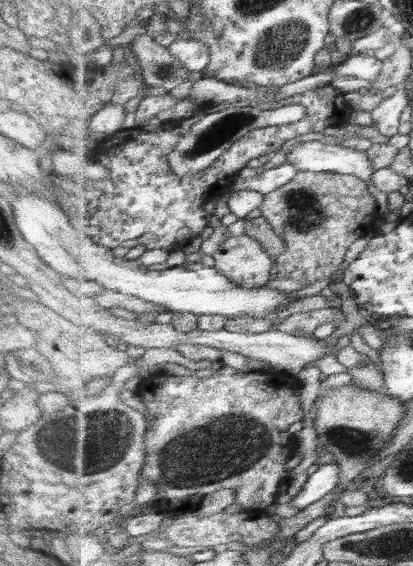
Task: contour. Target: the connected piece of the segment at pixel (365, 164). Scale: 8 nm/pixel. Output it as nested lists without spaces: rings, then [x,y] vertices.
[[[306,141],[295,146],[287,154],[287,163],[294,164],[300,171],[309,172],[332,172],[335,174],[353,174],[364,180],[369,185],[369,192],[377,198],[377,214],[382,216],[385,211],[387,193],[380,191],[372,181],[373,159],[370,159],[368,151],[360,151],[355,148],[344,147],[337,143],[326,143],[320,141]]]

